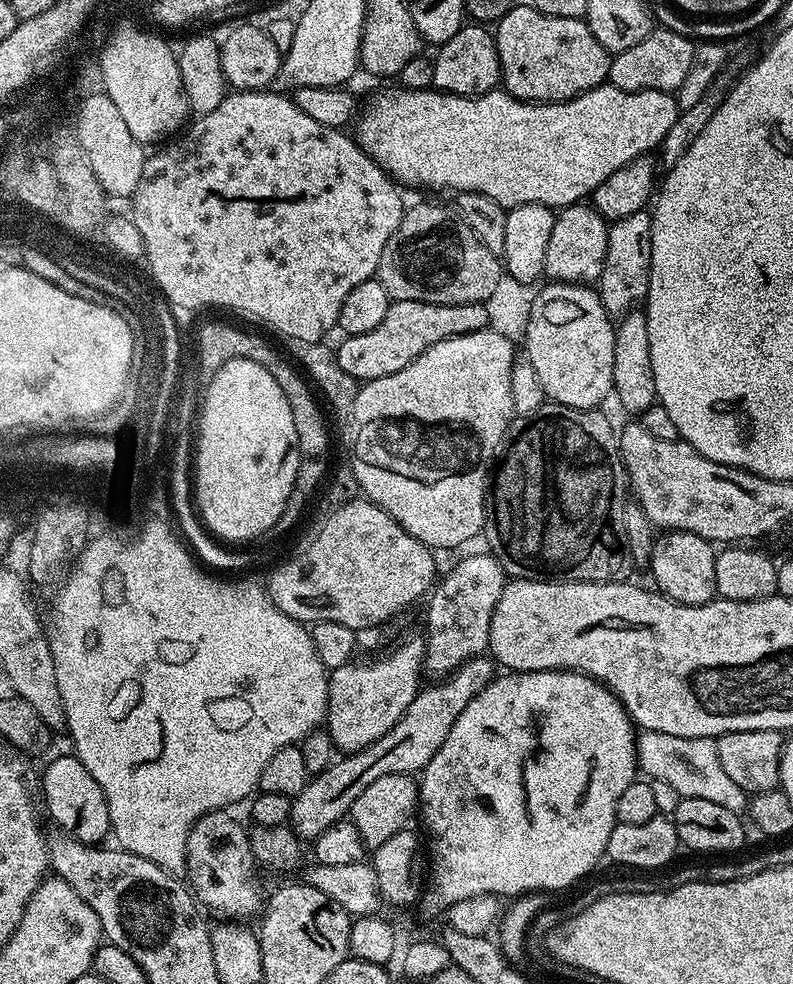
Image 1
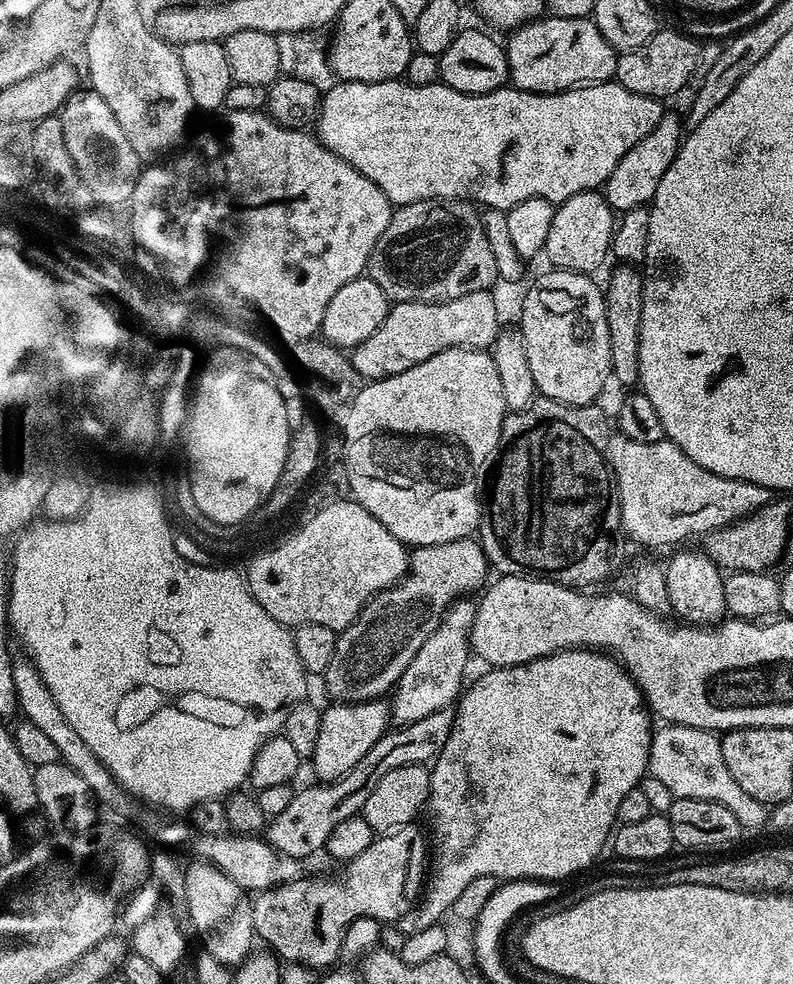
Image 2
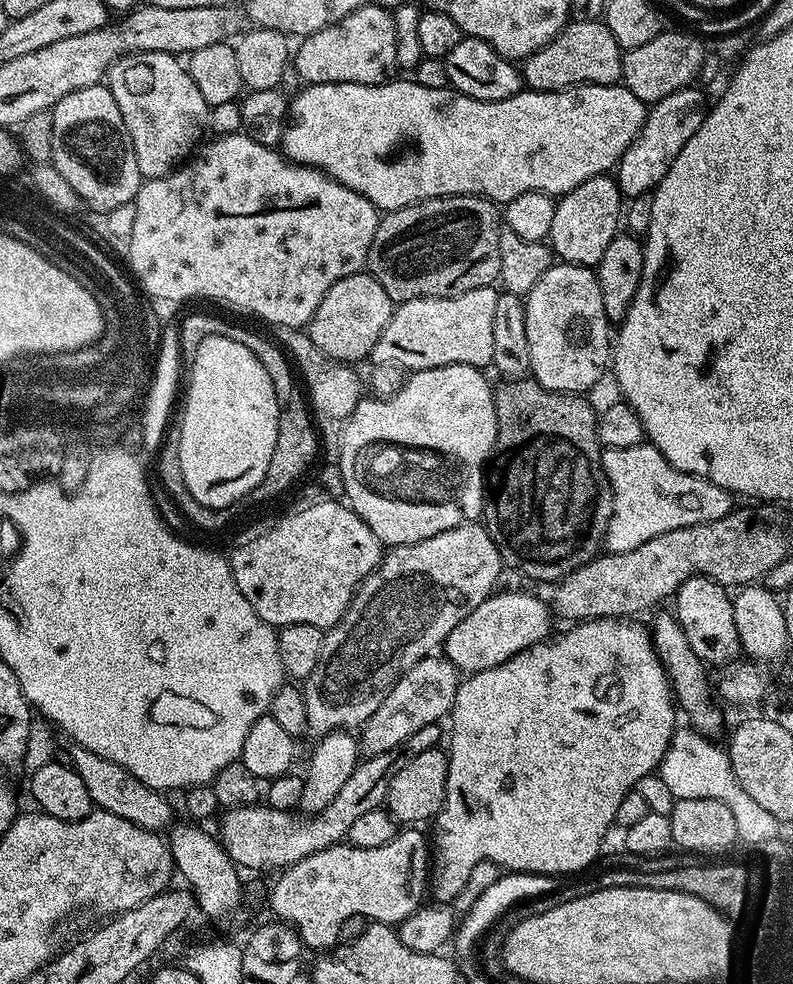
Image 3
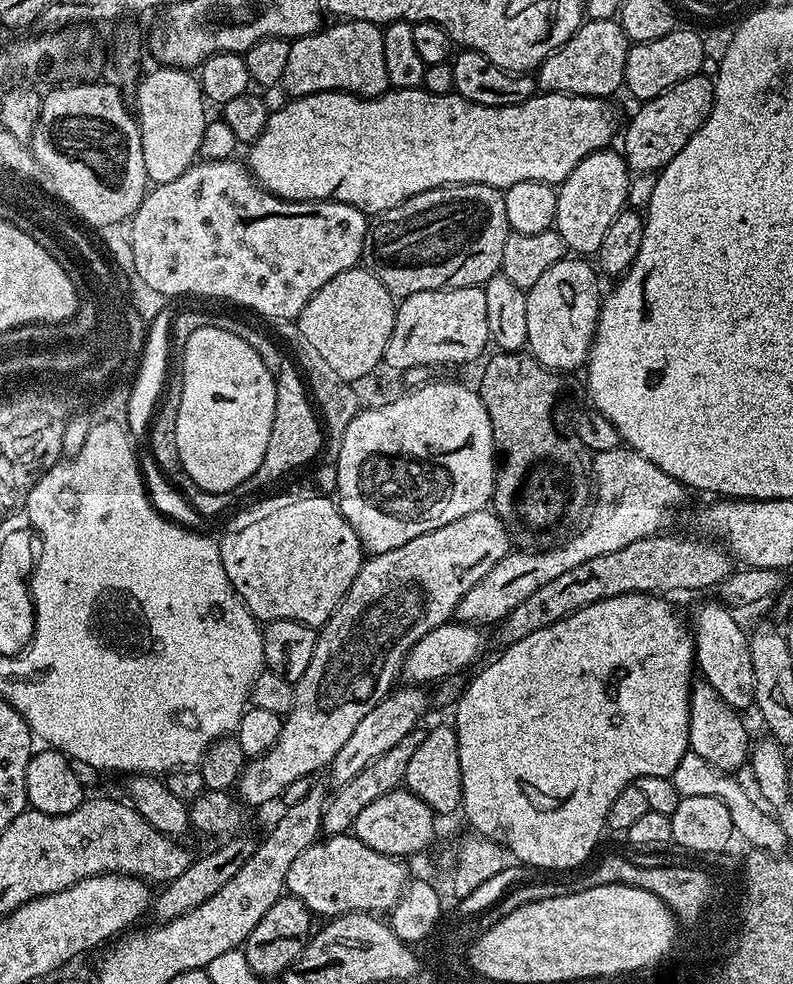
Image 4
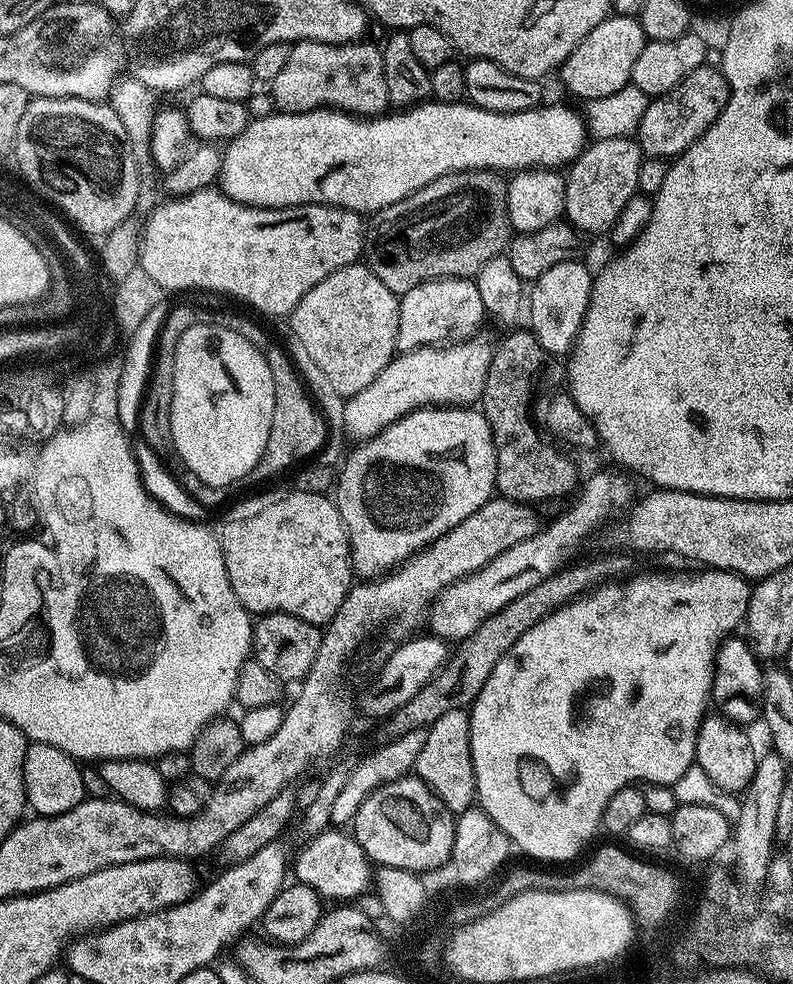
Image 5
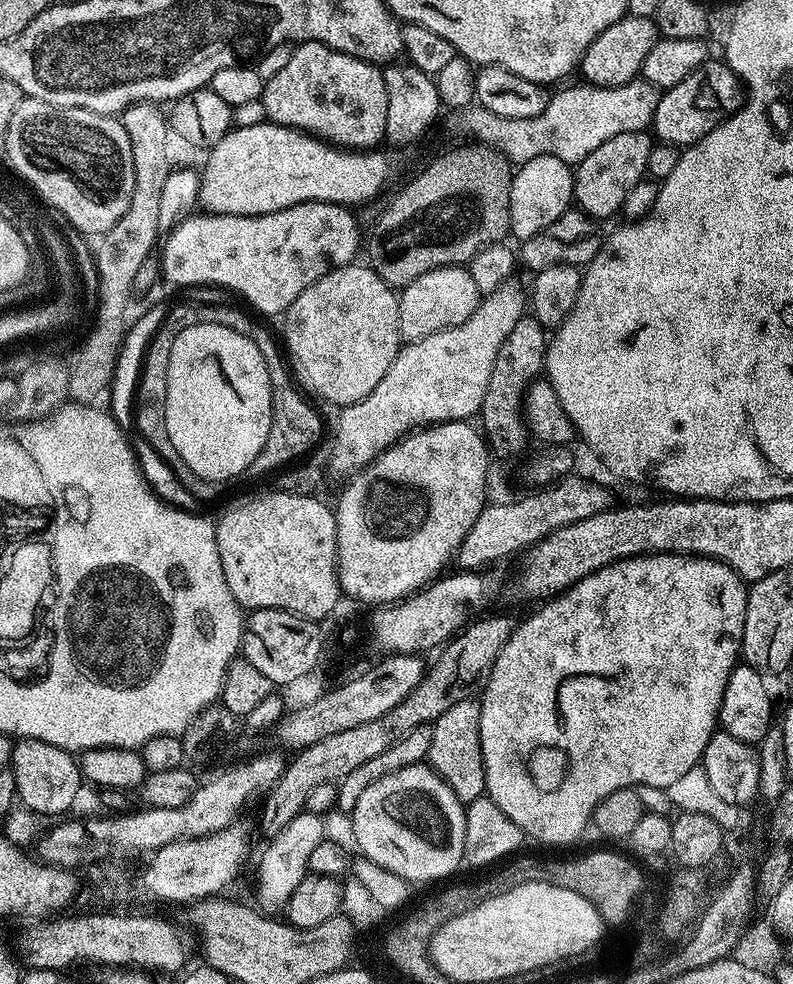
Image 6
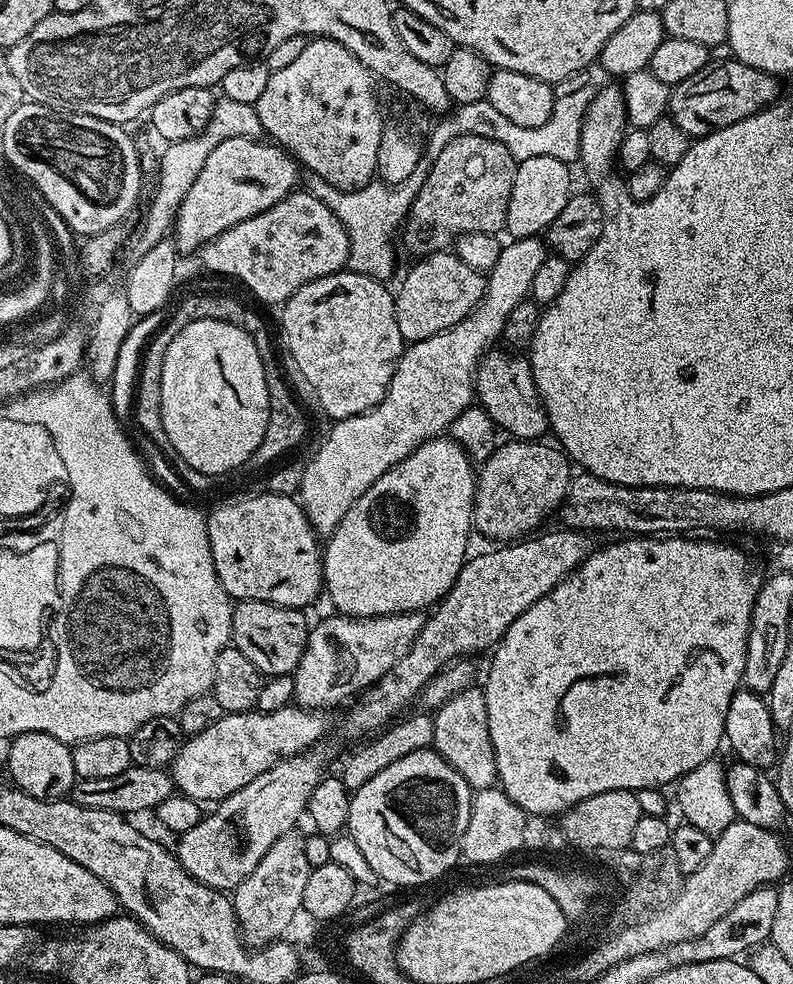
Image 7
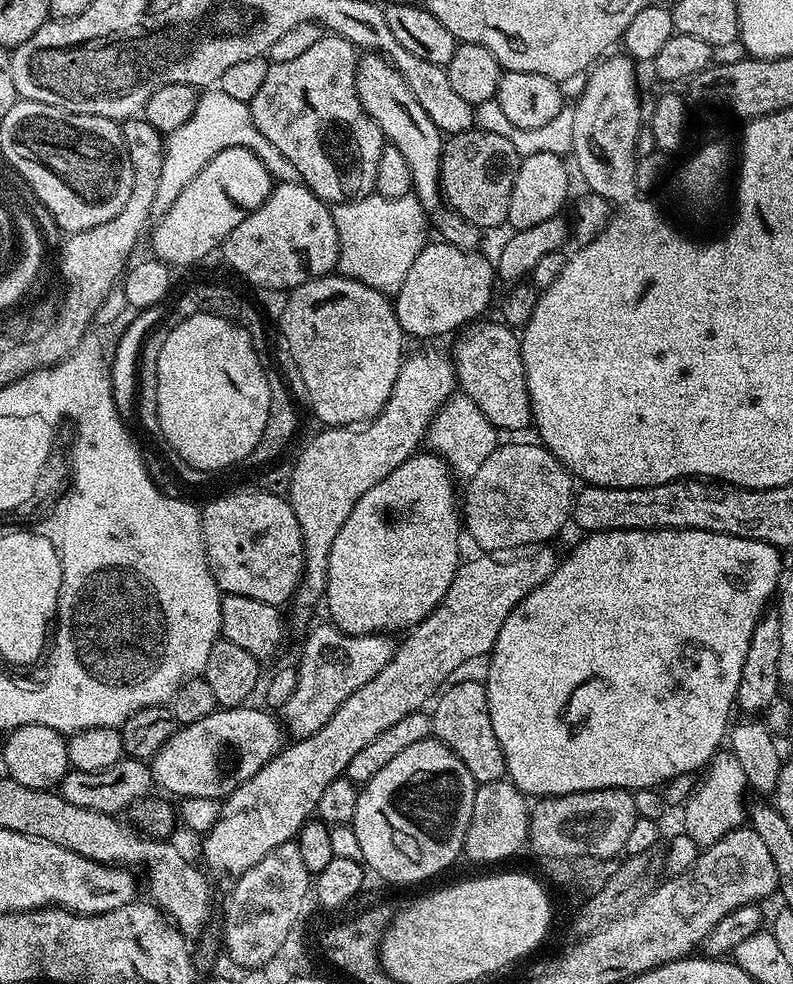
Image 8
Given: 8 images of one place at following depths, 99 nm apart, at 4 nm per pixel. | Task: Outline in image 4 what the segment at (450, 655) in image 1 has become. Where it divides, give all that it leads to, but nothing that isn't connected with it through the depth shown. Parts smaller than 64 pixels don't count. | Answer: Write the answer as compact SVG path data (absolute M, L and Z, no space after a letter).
M408 686L405 692L393 690L385 696L382 702L378 702L378 706L374 706L374 710L370 710L370 714L366 714L366 718L362 718L362 722L358 722L358 727L354 729L354 734L350 734L348 741L342 746L342 750L338 750L338 754L334 754L330 765L330 773L332 772L333 789L346 786L346 782L350 782L350 778L354 778L362 770L366 770L366 766L370 766L370 762L374 762L382 754L386 754L386 750L391 750L393 746L398 746L398 742L402 742L402 738L406 738L406 734L417 731L420 719L424 716L424 711L428 708L428 700L430 704L430 696L428 696L423 687Z

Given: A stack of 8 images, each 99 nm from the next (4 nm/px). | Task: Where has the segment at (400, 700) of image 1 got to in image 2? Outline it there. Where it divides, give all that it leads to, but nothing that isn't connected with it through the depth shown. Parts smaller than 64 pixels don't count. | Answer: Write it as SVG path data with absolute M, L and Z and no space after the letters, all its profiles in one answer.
M387 699L363 700L357 704L332 702L329 705L321 711L322 727L318 729L318 743L310 757L312 772L320 782L340 780L350 774L350 770L354 770L354 766L370 754L370 746L377 744L390 728L390 704Z

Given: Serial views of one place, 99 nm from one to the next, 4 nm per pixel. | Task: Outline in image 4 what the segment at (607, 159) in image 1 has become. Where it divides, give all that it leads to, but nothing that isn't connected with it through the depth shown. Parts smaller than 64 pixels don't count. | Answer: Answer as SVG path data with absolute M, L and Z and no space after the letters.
M424 87L398 88L384 92L381 96L361 98L353 96L351 92L315 92L309 96L297 96L289 99L288 105L282 110L271 113L264 127L264 132L258 139L252 141L247 149L248 160L246 167L252 174L252 179L259 187L265 188L274 196L282 200L337 200L343 204L354 206L365 214L379 214L389 212L394 206L414 198L431 188L446 188L450 184L485 184L498 189L506 189L518 182L542 182L559 186L582 162L582 158L591 152L607 149L616 132L616 120L612 117L612 108L607 99L599 96L569 96L567 92L545 92L530 97L518 106L502 106L491 108L470 102L466 98L455 94L443 96L442 94L429 94Z

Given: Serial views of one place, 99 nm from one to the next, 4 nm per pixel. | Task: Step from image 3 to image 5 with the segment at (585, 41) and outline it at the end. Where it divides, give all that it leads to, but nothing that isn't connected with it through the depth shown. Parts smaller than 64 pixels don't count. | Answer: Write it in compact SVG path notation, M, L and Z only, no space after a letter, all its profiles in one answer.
M609 14L564 60L558 69L558 77L577 96L581 102L606 98L618 94L626 85L631 84L634 62L642 54L646 37L639 19L635 16Z

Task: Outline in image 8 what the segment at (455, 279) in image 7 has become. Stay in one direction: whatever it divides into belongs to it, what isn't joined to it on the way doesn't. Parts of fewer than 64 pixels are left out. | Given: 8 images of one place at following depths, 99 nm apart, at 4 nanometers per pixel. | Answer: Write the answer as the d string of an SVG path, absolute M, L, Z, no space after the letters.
M429 242L414 258L414 266L406 274L406 282L394 294L394 307L400 329L405 337L444 336L479 321L492 300L491 259L479 256L479 251L459 248L443 242Z

